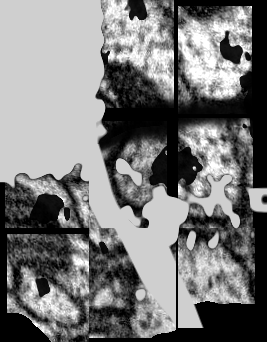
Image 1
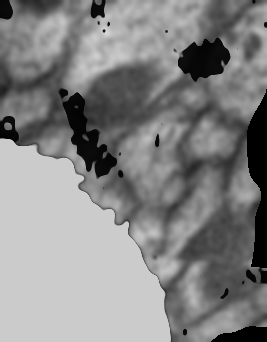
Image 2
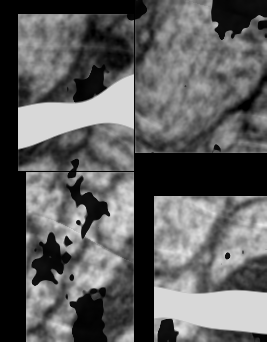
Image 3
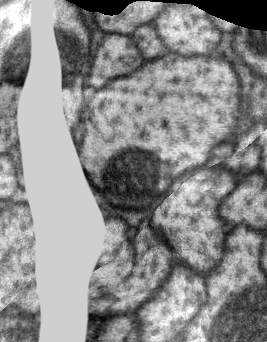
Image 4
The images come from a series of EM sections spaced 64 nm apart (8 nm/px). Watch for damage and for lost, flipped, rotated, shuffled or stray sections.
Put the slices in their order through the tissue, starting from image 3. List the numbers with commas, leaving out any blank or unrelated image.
3, 4, 2, 1

